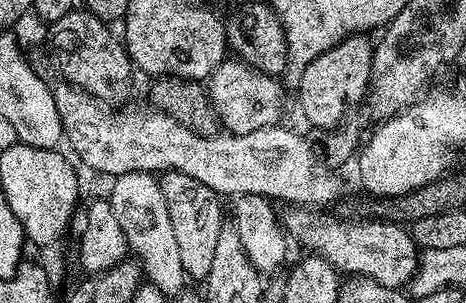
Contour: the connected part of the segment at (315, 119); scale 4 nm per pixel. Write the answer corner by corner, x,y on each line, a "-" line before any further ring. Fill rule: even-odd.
366,34
351,35
330,47
312,61
302,74
297,92
303,115
315,127
335,129
350,116
355,106
364,102
367,88
371,86
371,53
373,43

